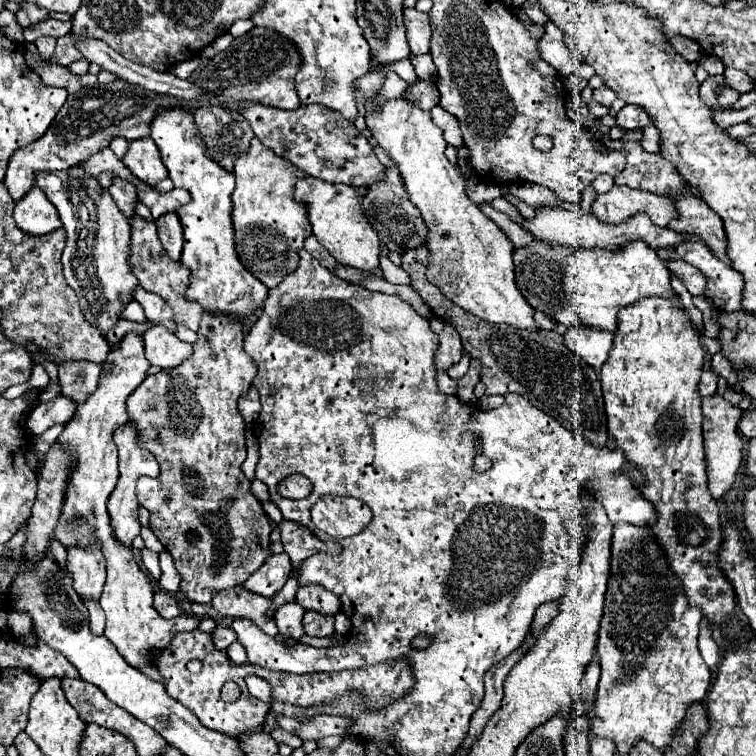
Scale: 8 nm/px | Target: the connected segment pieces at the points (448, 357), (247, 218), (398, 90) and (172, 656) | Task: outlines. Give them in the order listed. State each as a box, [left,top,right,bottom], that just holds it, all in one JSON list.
[[430,318,462,370],[232,138,312,288],[378,74,412,106],[152,630,270,736]]

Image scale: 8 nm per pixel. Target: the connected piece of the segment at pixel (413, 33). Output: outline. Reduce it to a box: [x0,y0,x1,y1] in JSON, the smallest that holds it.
[404,8,432,56]

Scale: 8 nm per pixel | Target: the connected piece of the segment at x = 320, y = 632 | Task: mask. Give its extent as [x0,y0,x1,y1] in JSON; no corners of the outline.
[303,610,334,636]

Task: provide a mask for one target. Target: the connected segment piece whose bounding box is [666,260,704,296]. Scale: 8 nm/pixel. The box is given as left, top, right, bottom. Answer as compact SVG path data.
M666 260L666 268L682 280L682 284L688 288L692 296L698 296L704 292L704 276L694 266L682 260Z

